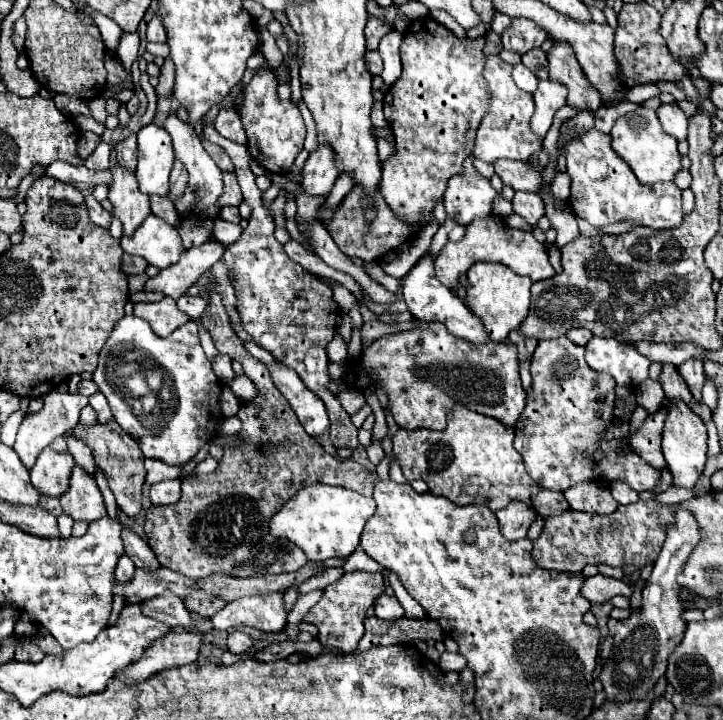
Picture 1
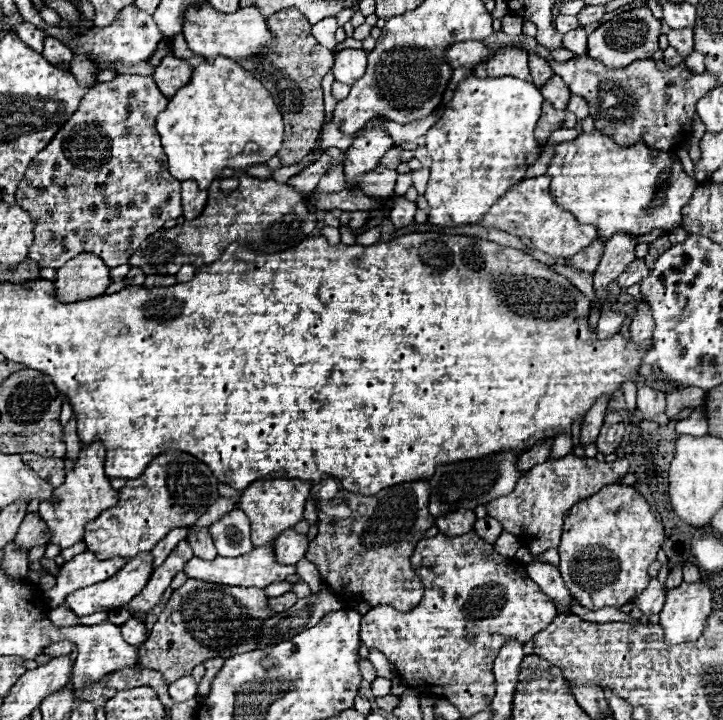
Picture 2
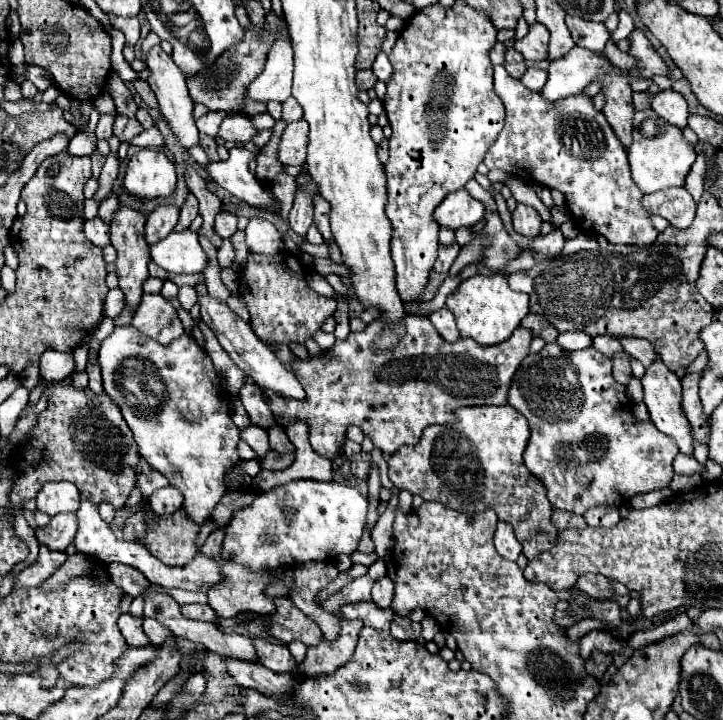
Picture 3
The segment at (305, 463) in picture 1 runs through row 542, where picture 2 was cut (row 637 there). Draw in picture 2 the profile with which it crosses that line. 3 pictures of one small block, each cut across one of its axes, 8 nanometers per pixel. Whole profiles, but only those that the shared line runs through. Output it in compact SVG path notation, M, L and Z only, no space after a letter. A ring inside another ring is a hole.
M188 578L182 588L174 590L148 640L140 646L140 664L162 672L166 684L176 682L182 676L190 676L192 668L208 658L230 658L254 650L258 630L270 616L264 590L220 586Z

